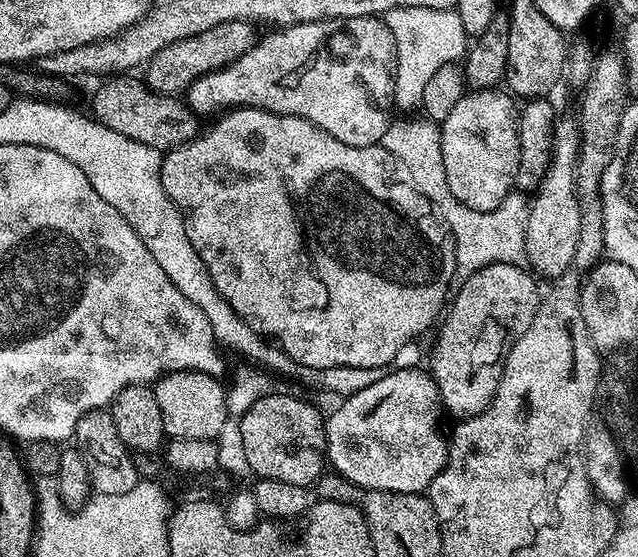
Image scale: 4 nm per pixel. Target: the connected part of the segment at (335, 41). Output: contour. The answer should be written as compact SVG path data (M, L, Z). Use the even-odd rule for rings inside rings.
M380 16L327 18L287 25L273 32L277 33L269 33L265 38L262 36L230 65L195 80L187 90L189 108L198 115L215 109L225 111L230 107L263 109L266 113L302 117L348 145L367 147L378 144L391 124L389 108L393 105L397 63L397 48L384 20Z

